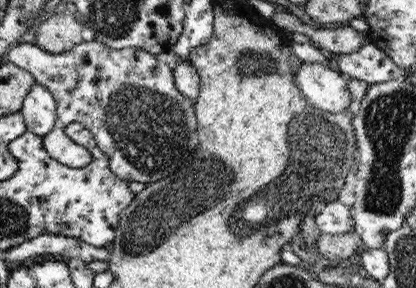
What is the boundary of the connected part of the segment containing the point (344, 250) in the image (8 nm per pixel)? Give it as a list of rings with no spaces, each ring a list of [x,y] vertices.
[[[356,230],[342,234],[321,233],[317,238],[317,247],[322,256],[329,258],[333,265],[350,264],[350,257],[361,246],[363,240]]]

